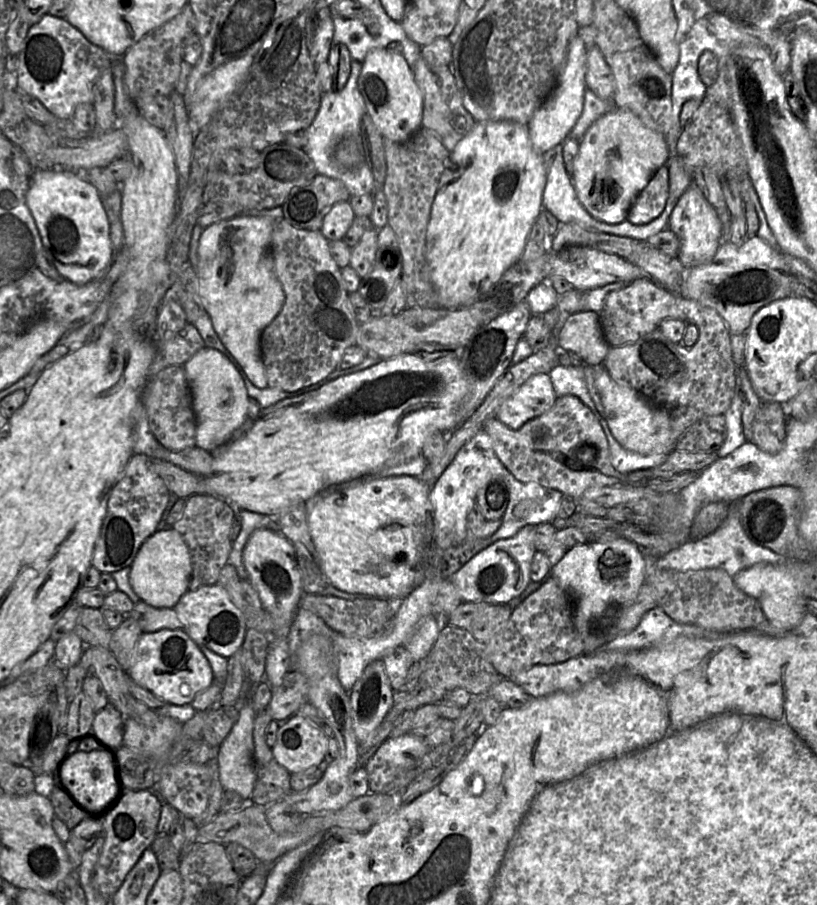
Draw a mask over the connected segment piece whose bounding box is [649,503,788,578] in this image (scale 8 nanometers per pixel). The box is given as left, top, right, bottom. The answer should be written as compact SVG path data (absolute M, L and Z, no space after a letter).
M729 503L728 516L714 533L703 538L688 541L659 558L649 559L649 568L680 572L719 568L733 578L739 571L749 568L756 563L781 564L787 560L782 555L752 542L743 531L735 503Z

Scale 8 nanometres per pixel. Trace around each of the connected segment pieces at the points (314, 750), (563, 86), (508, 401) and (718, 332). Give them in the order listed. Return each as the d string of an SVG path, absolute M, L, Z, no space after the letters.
M294 714L281 723L271 749L276 761L292 774L319 767L325 758L327 747L328 737L323 731L312 721Z
M576 35L569 42L566 59L556 86L526 124L531 143L538 152L547 152L557 144L563 143L569 136L583 110L586 72L587 49L581 37Z
M535 374L504 400L498 409L496 418L508 428L518 430L526 422L533 420L548 411L553 406L556 399L557 396L549 374Z
M703 305L700 316L696 316L696 319L681 317L681 320L698 327L699 337L694 345L685 347L681 342L673 343L656 328L634 343L620 347L608 345L603 362L616 383L632 388L643 398L669 413L673 438L677 441L698 420L707 416L723 415L736 390L736 365L731 350L731 334L725 320L714 309Z

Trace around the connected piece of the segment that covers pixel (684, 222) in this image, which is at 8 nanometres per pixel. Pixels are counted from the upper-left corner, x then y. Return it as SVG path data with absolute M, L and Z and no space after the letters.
M694 183L679 198L669 217L667 228L680 240L676 258L686 270L711 261L721 243L722 224L718 214Z

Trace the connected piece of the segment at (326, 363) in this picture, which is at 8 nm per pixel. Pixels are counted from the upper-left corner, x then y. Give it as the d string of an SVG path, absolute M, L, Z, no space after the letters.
M284 219L276 221L272 233L271 254L285 301L279 314L262 331L260 337L268 388L295 392L315 384L335 371L346 350L356 345L360 324L350 307L342 271L331 256L329 243L320 231L299 229Z

